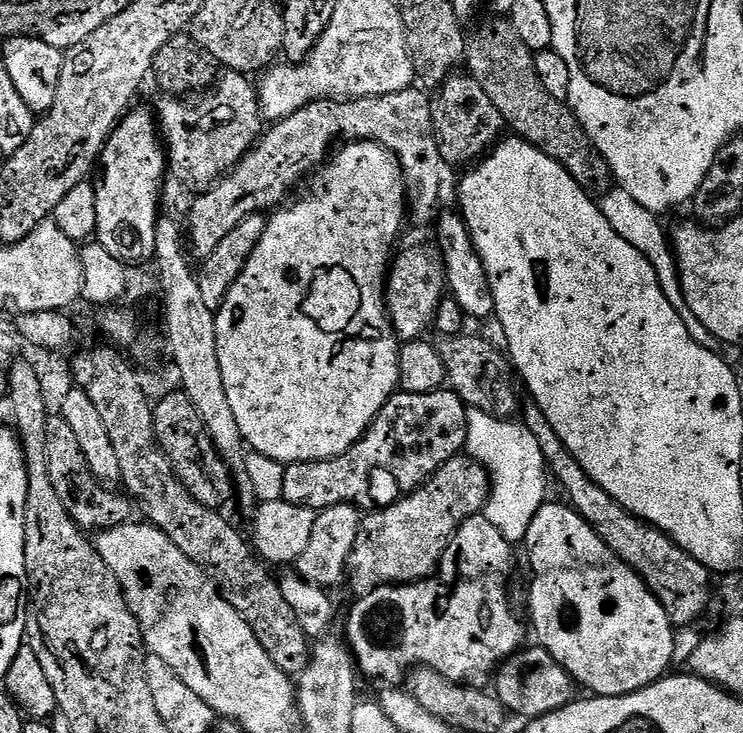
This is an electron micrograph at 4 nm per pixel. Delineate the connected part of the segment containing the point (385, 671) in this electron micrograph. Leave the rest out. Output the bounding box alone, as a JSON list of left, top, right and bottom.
[346,515,525,689]

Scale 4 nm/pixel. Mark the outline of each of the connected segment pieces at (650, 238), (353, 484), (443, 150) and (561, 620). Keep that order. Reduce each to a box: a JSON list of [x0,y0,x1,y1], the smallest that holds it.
[[598,186,726,353],[283,390,468,510],[432,74,506,166],[526,502,676,696]]

